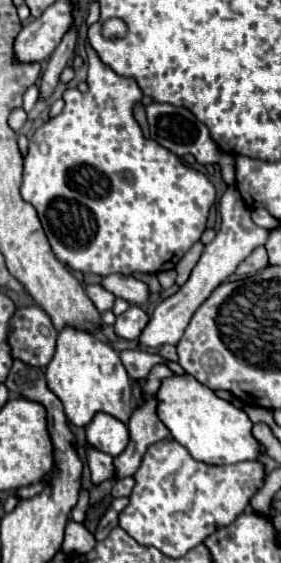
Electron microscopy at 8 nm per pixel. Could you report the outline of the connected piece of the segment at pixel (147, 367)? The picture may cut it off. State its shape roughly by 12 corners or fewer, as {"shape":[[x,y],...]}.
{"shape":[[125,349],[119,353],[131,379],[143,379],[165,363],[185,373],[177,363],[149,351]]}

